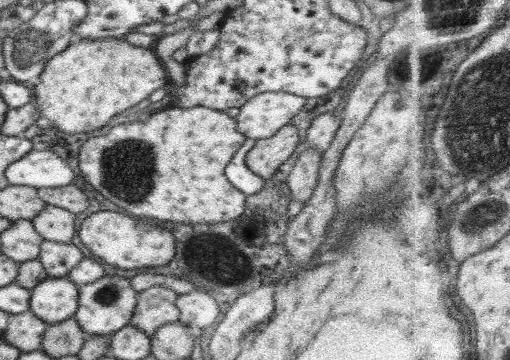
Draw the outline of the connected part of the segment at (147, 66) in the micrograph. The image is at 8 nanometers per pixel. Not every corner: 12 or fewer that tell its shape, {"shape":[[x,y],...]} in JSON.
{"shape":[[81,39],[32,96],[60,131],[88,133],[167,82],[151,47]]}

